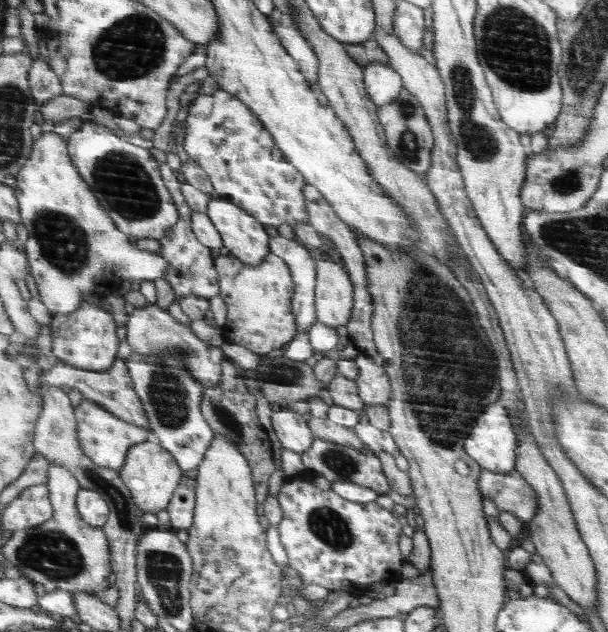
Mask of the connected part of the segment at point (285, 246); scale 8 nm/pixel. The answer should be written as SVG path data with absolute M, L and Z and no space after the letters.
M282 236L273 237L271 249L273 255L284 258L292 273L292 282L295 283L292 312L296 316L297 333L308 332L316 322L314 288L317 253L295 239Z

